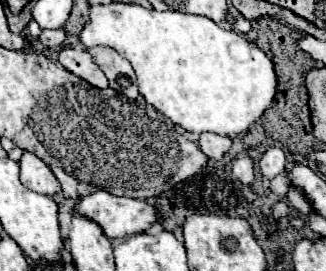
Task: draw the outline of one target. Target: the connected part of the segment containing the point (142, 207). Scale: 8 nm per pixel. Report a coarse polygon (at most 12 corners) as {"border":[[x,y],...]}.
{"border":[[104,190],[74,212],[108,238],[140,234],[158,222],[154,206]]}

